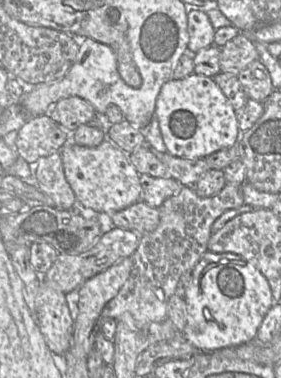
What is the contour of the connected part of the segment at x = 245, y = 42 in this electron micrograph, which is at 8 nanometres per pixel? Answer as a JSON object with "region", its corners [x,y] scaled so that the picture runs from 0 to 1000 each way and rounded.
{"region":[[[854,87],[783,124],[783,185],[847,198],[893,164],[922,156],[904,111],[875,87]]]}

